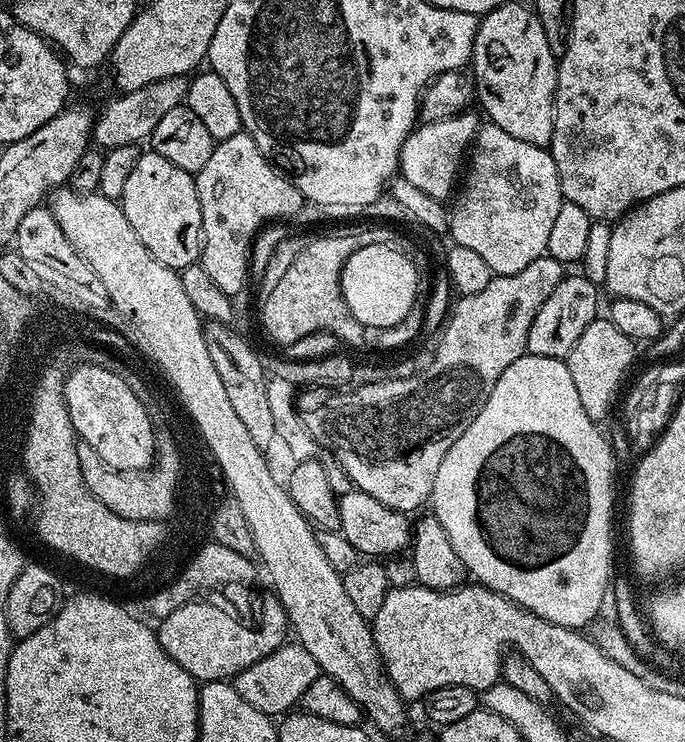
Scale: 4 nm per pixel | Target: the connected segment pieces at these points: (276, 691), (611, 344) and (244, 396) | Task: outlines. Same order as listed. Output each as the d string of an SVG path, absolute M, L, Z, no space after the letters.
M286 642L278 650L274 650L266 656L254 662L252 666L246 666L234 677L234 683L238 694L254 706L254 710L262 710L273 718L283 717L291 713L299 705L302 694L310 687L310 682L314 678L322 675L318 662L314 662L314 657L310 650L306 650L299 642Z
M597 318L582 330L578 342L574 342L574 350L566 357L570 370L570 378L574 378L574 386L578 390L578 398L582 401L582 410L592 420L603 422L616 400L616 391L620 383L628 376L632 363L636 360L637 341L626 338L618 326L611 324L606 318Z
M209 321L204 328L207 338L207 348L210 350L211 361L214 362L218 376L222 379L226 395L229 396L230 406L237 412L242 426L249 431L254 444L262 450L268 450L277 439L273 415L270 414L268 403L268 378L263 359L252 350L251 346L238 335L234 334L229 325Z

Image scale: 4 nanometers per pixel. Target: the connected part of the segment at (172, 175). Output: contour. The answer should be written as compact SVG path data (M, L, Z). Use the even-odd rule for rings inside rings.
M151 150L141 151L126 190L119 198L126 214L126 222L134 226L134 234L142 238L142 246L166 266L177 270L197 263L202 243L202 210L198 206L196 177L186 170L178 170L174 162Z

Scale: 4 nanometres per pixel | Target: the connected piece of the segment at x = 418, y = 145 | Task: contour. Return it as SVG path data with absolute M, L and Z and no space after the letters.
M472 110L460 112L457 116L429 120L413 128L400 151L399 175L404 176L406 182L418 186L418 190L430 194L430 198L447 201L447 196L451 197L457 187L466 153L471 149L482 124L481 117L476 117L474 113Z

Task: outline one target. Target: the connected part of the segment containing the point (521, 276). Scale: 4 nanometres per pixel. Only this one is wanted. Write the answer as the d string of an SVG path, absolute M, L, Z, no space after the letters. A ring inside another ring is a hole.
M547 254L534 258L534 262L530 262L530 266L526 266L526 270L518 270L518 274L510 274L509 276L493 275L490 286L486 286L486 290L478 290L478 294L460 296L457 299L457 304L452 308L452 317L449 318L448 325L444 328L444 349L439 349L436 360L430 366L428 372L418 374L417 377L402 378L401 380L381 380L378 384L365 384L353 387L351 390L336 390L331 393L333 396L328 396L325 400L323 394L320 393L323 391L301 391L295 397L295 409L299 413L301 422L321 449L328 449L336 456L342 470L352 480L355 491L370 494L370 498L382 502L382 506L390 506L394 510L405 514L412 514L415 508L420 508L423 504L425 507L432 499L434 478L438 478L438 466L442 466L442 458L446 458L446 450L450 450L450 446L454 446L454 442L458 442L458 438L462 438L466 426L470 426L470 422L474 422L478 410L482 410L486 398L490 398L490 394L494 390L498 378L506 370L506 366L510 366L517 358L528 352L530 322L534 322L534 314L538 314L542 302L546 302L546 298L550 298L550 294L554 294L554 286L558 286L558 282L562 282L565 275L565 264L558 262Z

